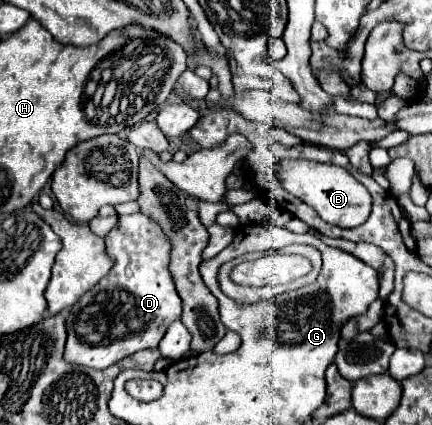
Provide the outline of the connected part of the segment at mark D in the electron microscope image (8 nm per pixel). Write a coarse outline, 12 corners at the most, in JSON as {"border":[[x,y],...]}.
{"border":[[151,217],[107,233],[113,269],[71,307],[67,363],[155,349],[183,301]]}

